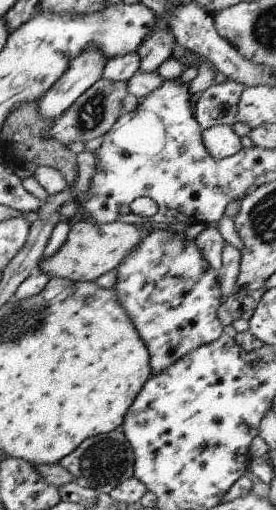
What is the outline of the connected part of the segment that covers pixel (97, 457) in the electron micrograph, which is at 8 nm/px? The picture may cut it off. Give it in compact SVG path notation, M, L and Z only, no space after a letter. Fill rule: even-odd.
M118 427L112 432L105 432L82 441L75 451L57 463L70 472L77 485L110 494L120 486L120 483L133 477L135 454L123 430Z

